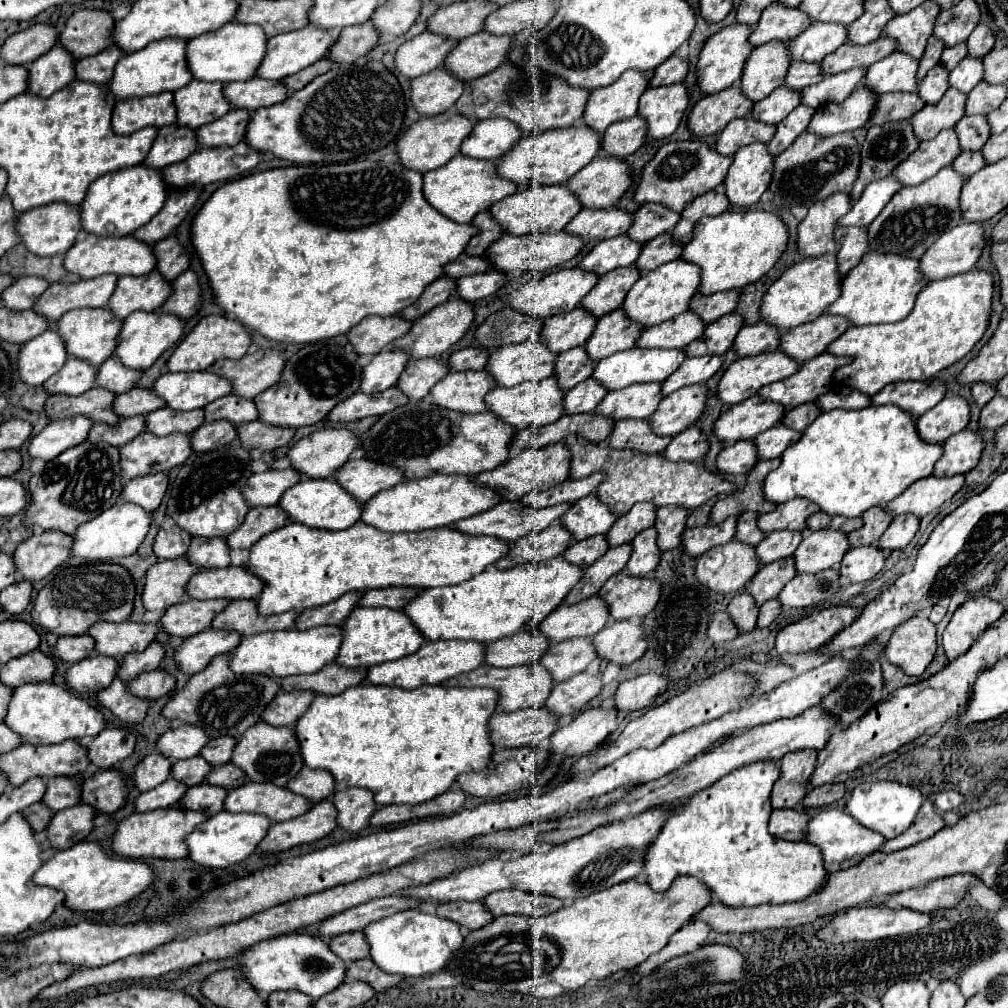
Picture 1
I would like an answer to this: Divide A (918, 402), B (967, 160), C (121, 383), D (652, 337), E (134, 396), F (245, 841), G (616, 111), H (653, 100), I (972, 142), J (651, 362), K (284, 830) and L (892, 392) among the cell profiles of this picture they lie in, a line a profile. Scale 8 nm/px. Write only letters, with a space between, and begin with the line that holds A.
A L
B
C
D
E
F
G
H
I
J
K

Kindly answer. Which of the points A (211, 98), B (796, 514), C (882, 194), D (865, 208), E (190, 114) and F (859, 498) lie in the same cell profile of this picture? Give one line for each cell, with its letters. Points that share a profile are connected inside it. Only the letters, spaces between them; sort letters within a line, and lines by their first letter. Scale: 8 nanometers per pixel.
A E
B
C D
F

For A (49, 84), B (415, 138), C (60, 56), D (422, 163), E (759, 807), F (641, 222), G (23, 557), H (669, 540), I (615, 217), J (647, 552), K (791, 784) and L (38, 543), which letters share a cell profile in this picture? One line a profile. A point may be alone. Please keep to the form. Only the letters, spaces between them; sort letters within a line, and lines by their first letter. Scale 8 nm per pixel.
A C
B D
E
F
G L
H
I
J
K

